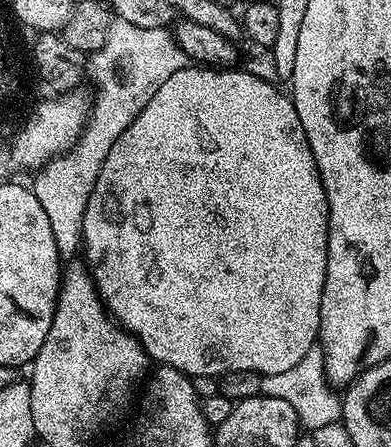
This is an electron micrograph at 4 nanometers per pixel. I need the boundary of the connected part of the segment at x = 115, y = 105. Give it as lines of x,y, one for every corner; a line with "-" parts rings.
119,20
111,21
104,44
88,58
88,78
95,86
81,134
65,154
33,175
32,189
48,218
59,255
79,253
84,208
100,176
100,168
108,152
112,152
112,144
116,144
128,124
144,112
144,104
156,96
156,88
160,88
172,72
180,72
187,65
186,53
178,47
169,29
145,30

